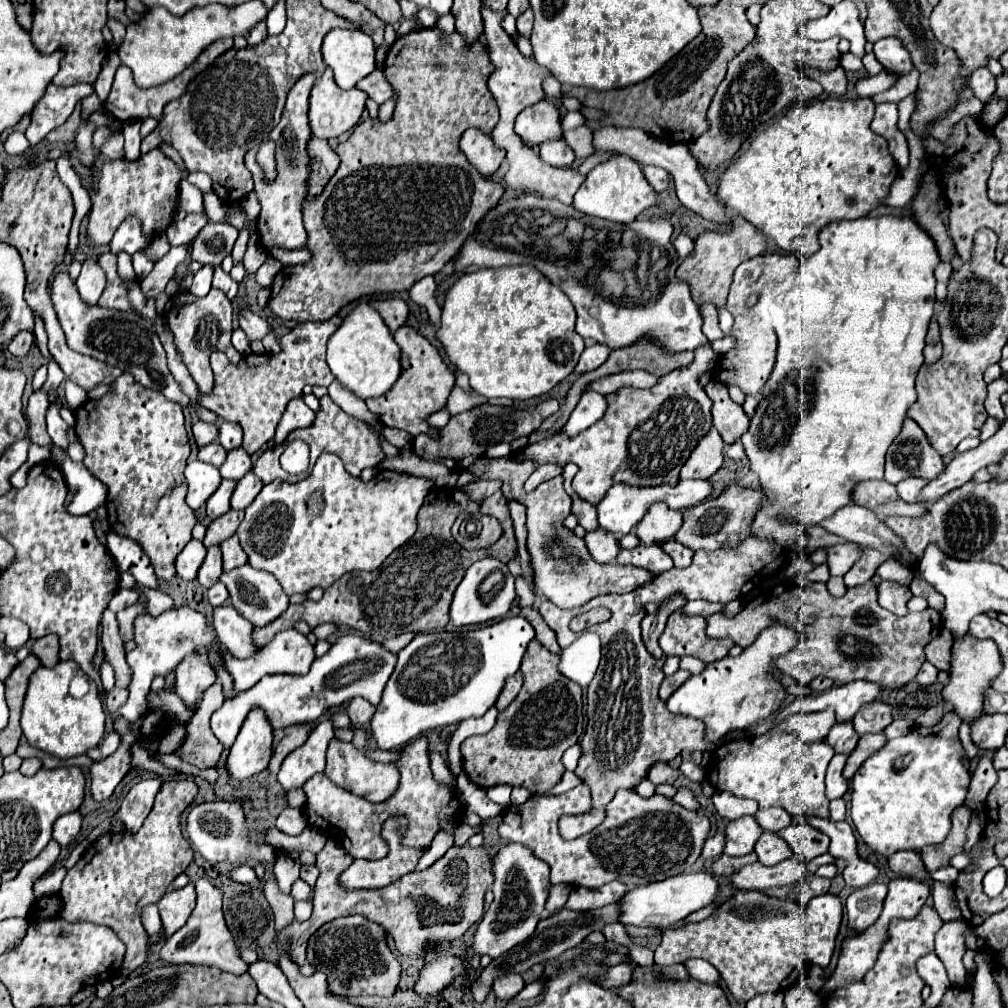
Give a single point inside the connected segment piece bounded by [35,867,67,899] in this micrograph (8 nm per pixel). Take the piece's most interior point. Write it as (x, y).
(50, 884)

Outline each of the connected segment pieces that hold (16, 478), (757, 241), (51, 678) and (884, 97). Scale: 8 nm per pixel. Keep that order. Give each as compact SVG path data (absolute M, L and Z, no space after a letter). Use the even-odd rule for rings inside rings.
M24 463L18 470L13 477L11 477L11 485L13 487L17 487L17 489L21 489L21 487L24 487L27 482L27 475L29 472L29 469L31 467L28 466L27 463Z
M733 217L731 219L731 227L719 227L715 231L703 231L693 247L693 255L685 257L683 263L677 267L675 277L679 281L685 281L691 287L691 295L693 301L703 307L707 303L715 305L717 309L725 307L727 301L727 291L731 285L731 277L733 271L747 259L753 259L757 255L763 255L767 249L767 241L765 237L751 227L751 223L747 223L743 217Z
M61 661L55 667L39 667L31 675L29 689L25 695L21 715L23 735L27 737L29 745L59 759L71 759L87 753L89 749L95 749L105 733L105 709L95 685L91 683L89 693L81 699L69 695L69 683L79 673L81 669L75 661Z
M911 71L911 75L905 75L901 79L897 79L897 83L885 91L885 93L879 93L873 97L875 103L883 103L883 101L893 101L893 103L899 103L903 97L907 97L909 93L913 93L917 89L917 83L919 83L919 71Z

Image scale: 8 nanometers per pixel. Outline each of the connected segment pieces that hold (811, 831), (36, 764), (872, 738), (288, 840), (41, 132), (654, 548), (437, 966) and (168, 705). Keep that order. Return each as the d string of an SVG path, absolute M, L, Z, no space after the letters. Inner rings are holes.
M793 821L789 827L783 827L783 831L777 831L777 835L789 843L795 857L799 861L803 859L803 863L809 863L813 857L829 851L827 835L801 821Z
M35 758L24 759L19 771L26 776L34 775L42 767L42 762Z
M879 733L879 735L863 735L863 737L859 739L855 751L853 751L853 753L849 755L849 759L847 759L847 765L845 765L845 769L843 769L843 777L845 777L847 781L851 781L853 775L855 775L855 771L857 771L873 753L877 753L885 743L887 743L887 739L885 739L883 733Z
M273 827L267 833L267 843L271 843L273 847L279 847L283 851L319 853L325 845L325 835L321 831L315 831L313 827L305 827L305 831L301 835L287 835Z
M49 85L43 99L37 103L35 113L31 115L31 125L27 129L27 139L31 145L37 145L49 131L57 129L65 123L71 115L75 105L93 93L93 85L71 85L71 87L57 87Z
M639 545L631 551L621 551L617 557L619 565L635 565L651 573L663 573L673 567L671 557L659 545Z
M437 947L435 953L441 953L441 957L437 961L427 961L427 965L421 969L421 977L415 985L417 993L435 995L463 973L463 957L455 957L443 951L443 947Z
M163 689L159 695L149 693L149 707L159 707L163 711L173 711L179 717L181 723L185 723L193 715L193 711L187 709L183 705L183 701L173 691L167 691L167 689Z

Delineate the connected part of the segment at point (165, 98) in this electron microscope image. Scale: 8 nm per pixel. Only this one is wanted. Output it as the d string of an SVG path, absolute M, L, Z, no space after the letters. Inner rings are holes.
M219 39L215 43L211 43L201 55L199 59L189 67L185 69L179 77L175 77L173 81L165 83L165 85L159 85L159 87L151 87L151 89L139 89L133 81L133 75L131 75L131 69L121 65L117 69L117 75L115 75L115 81L113 81L113 87L111 87L111 93L103 105L103 109L107 113L111 113L115 119L119 121L131 121L131 119L147 119L147 117L153 117L153 119L159 119L163 115L163 107L169 103L169 101L175 101L183 95L183 91L187 91L187 85L191 83L191 79L195 79L195 75L199 75L201 71L205 71L221 53L225 53L227 49L233 47L233 39Z

